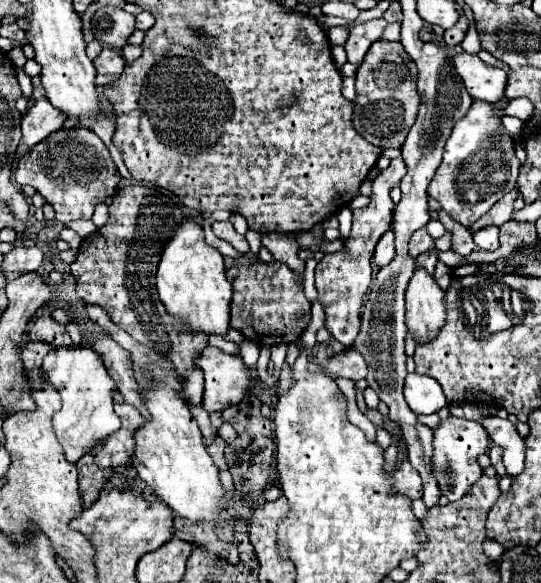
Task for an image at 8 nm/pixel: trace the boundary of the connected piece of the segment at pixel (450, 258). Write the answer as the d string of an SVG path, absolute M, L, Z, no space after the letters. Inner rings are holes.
M448 250L445 253L439 253L439 251L436 252L439 261L442 261L443 263L445 263L447 266L449 266L450 268L456 268L456 267L460 267L463 265L462 260L463 257L454 253L454 251L452 250Z

